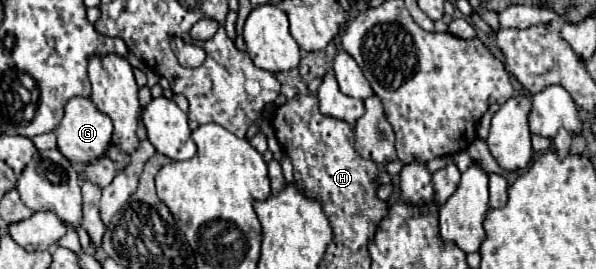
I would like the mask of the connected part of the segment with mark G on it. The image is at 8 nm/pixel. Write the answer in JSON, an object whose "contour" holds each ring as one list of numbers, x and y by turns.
{"contour":[[74,97,66,103,64,109,64,117,58,125,58,129,54,129,56,139,58,139,58,151,70,159,74,165,82,165,94,159,104,157,106,147,110,145,110,135,112,135,112,121,108,115,100,113,94,103,90,99,84,97]]}

